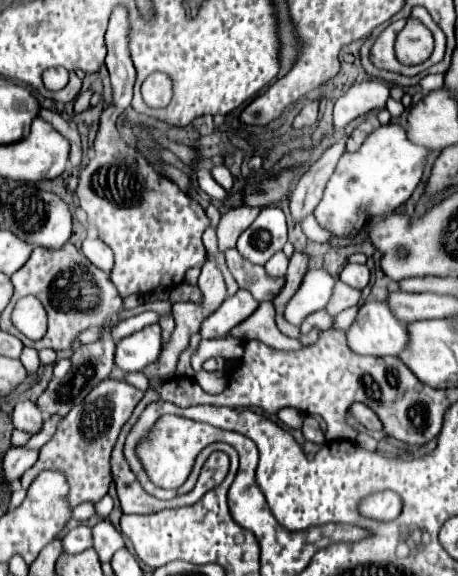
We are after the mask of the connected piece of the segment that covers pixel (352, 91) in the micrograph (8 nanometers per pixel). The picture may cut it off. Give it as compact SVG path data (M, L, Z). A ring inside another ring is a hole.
M370 79L350 87L334 105L334 131L344 131L348 123L372 109L384 109L388 97L390 87L380 79Z

